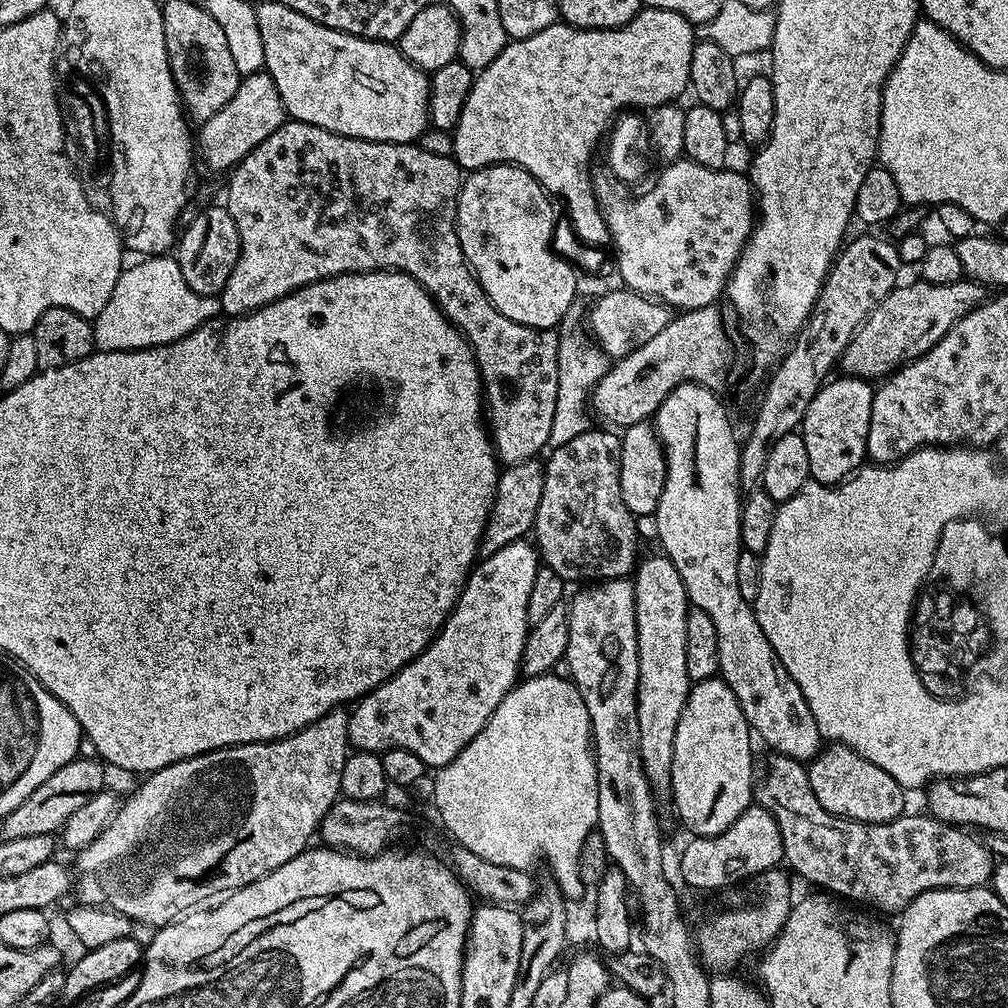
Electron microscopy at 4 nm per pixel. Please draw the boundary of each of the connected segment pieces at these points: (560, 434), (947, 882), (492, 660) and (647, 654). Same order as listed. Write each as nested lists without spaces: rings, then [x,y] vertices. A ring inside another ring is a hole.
[[[578,302],[572,304],[556,330],[559,338],[558,398],[555,402],[553,425],[548,439],[549,449],[564,446],[571,438],[589,429],[588,399],[591,390],[606,375],[610,367],[610,358],[601,351],[598,344],[590,341],[582,323],[584,308],[581,306],[582,304]]]
[[[773,755],[764,777],[759,777],[754,788],[754,800],[778,822],[782,834],[783,863],[804,880],[817,884],[817,889],[831,894],[841,901],[856,906],[869,904],[880,912],[903,913],[916,896],[939,888],[983,888],[991,881],[994,871],[994,857],[983,839],[975,840],[969,831],[955,824],[945,824],[931,814],[911,816],[905,814],[885,824],[863,824],[835,816],[826,811],[814,798],[810,790],[808,769],[803,763],[789,756]]]
[[[527,539],[502,546],[498,554],[490,554],[490,558],[480,560],[469,571],[460,599],[428,648],[351,709],[348,718],[349,745],[362,752],[377,754],[391,748],[414,750],[414,754],[418,754],[418,758],[422,758],[425,766],[432,770],[439,770],[450,763],[480,733],[482,726],[486,726],[490,714],[498,710],[498,702],[502,702],[502,698],[506,698],[508,691],[518,682],[530,627],[530,590],[534,590],[534,578],[541,566],[542,561],[535,547]]]
[[[657,554],[639,561],[634,569],[636,590],[637,622],[637,718],[641,737],[638,738],[638,750],[645,778],[653,793],[667,793],[672,787],[672,759],[674,758],[674,734],[678,730],[678,718],[686,706],[690,681],[686,674],[686,614],[689,610],[688,591],[667,556]]]

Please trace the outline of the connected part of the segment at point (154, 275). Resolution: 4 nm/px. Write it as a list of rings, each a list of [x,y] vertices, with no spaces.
[[[175,255],[149,256],[136,263],[140,264],[129,263],[121,271],[114,286],[114,294],[110,294],[110,302],[106,302],[99,316],[95,317],[94,344],[99,351],[135,352],[138,348],[156,348],[160,344],[173,344],[175,340],[181,340],[186,334],[198,330],[208,321],[221,315],[217,297],[203,296],[186,286],[186,278],[182,278],[182,270]]]

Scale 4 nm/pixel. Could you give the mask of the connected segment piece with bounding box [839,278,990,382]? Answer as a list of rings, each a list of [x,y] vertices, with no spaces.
[[[967,278],[950,282],[950,286],[915,283],[901,283],[893,288],[891,294],[868,315],[840,357],[839,367],[843,375],[859,376],[869,382],[875,381],[875,376],[887,377],[905,361],[929,352],[963,316],[973,312],[990,296],[989,289],[983,284]]]

